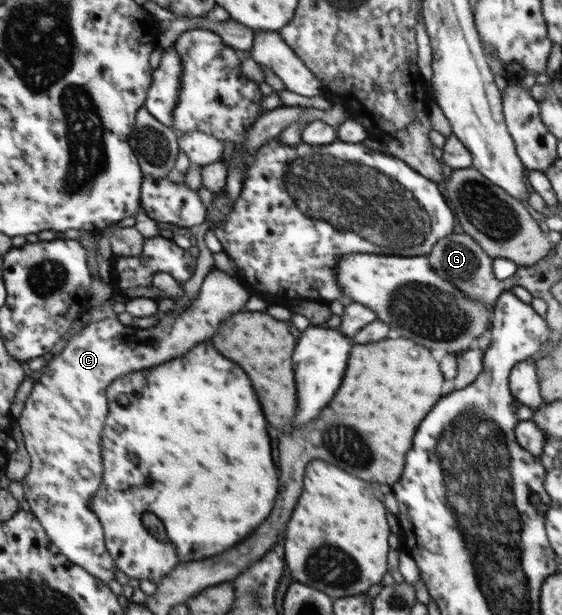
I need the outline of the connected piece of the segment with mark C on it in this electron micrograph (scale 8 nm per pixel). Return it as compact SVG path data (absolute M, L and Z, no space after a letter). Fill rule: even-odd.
M214 268L204 278L200 291L190 307L183 312L170 311L158 318L158 323L146 329L127 326L118 321L115 315L104 320L93 321L87 324L76 335L69 338L59 354L44 364L44 373L35 381L29 397L24 401L23 410L16 419L23 443L30 455L31 466L21 484L25 500L30 506L30 511L44 527L52 544L66 556L70 562L84 568L92 576L110 582L114 580L116 565L105 546L104 532L99 517L91 508L91 500L102 482L102 431L106 424L109 408L106 406L106 390L110 383L120 376L158 366L172 358L182 356L198 342L210 340L220 326L222 320L238 314L244 310L249 294L236 277Z

